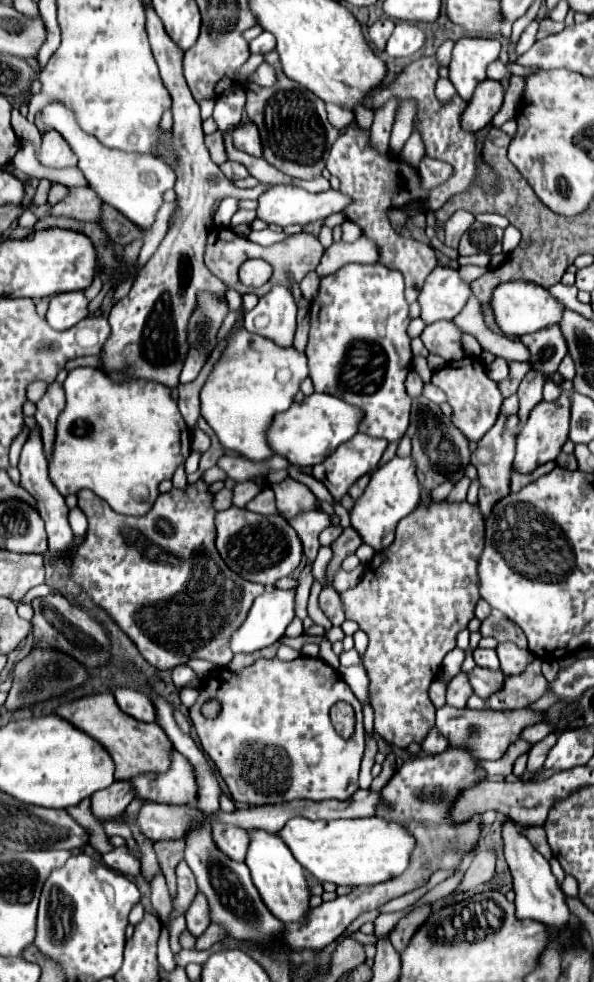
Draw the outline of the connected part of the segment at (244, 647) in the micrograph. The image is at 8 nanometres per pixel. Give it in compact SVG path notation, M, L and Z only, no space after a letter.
M275 589L271 593L263 593L255 599L247 619L243 621L243 625L229 637L229 645L233 653L253 653L259 651L263 647L273 645L277 639L283 637L287 625L291 623L291 619L295 617L295 591L283 591L283 589Z

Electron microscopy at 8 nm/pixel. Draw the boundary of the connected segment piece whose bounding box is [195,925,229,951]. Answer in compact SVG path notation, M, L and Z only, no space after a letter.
M209 925L207 931L197 939L197 951L203 951L203 949L209 949L213 943L219 943L223 939L227 939L229 933L221 927L221 925Z

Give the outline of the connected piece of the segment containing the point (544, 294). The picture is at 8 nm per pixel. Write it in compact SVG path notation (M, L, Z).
M529 281L503 283L493 293L495 321L503 329L503 333L511 335L511 337L521 337L521 335L535 333L539 329L553 327L553 325L561 323L563 311L565 311L565 305L559 299L555 299L547 289L543 289L535 283L529 283Z

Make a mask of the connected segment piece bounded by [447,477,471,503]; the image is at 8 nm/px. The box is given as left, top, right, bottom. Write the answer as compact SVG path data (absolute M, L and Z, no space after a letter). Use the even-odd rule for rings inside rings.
M463 477L463 481L459 481L459 485L455 485L453 491L447 495L447 501L451 501L451 503L455 503L455 501L463 501L463 499L467 497L469 483L471 483L471 481L469 481L467 477Z

